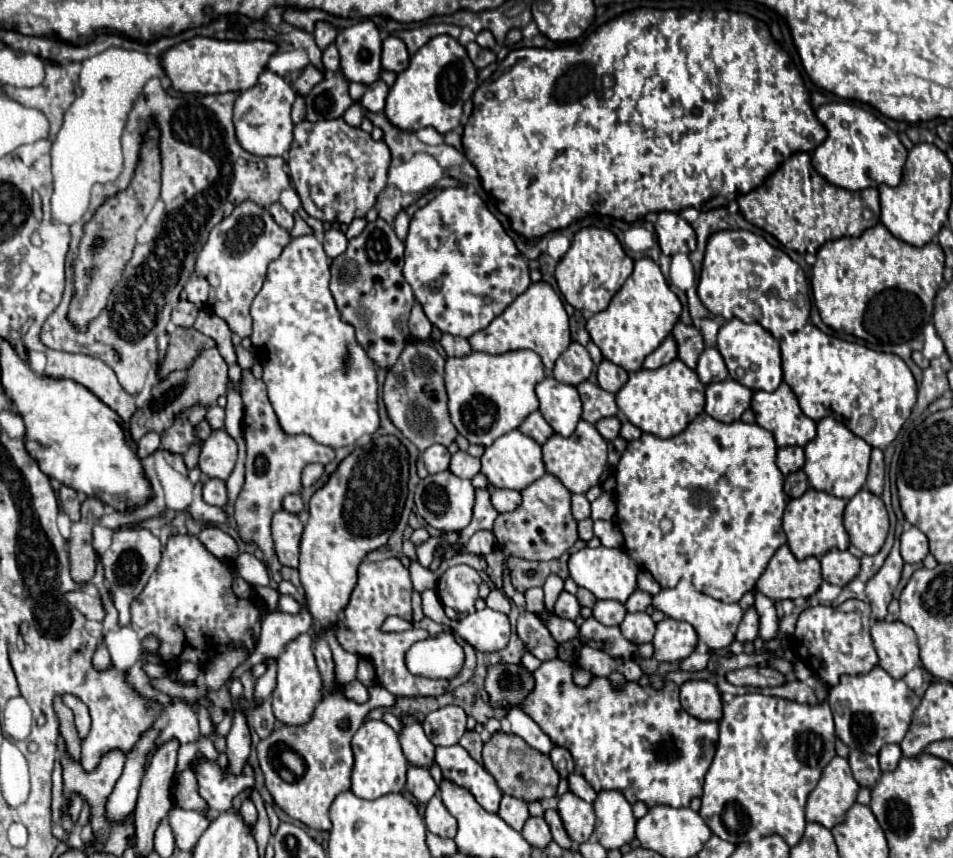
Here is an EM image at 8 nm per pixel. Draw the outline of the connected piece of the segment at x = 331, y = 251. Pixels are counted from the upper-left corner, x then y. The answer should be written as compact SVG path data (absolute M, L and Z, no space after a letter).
M338 229L326 231L326 235L324 235L324 251L326 251L326 255L330 259L342 255L346 251L346 245L348 245L348 239L344 237L342 231L338 231Z

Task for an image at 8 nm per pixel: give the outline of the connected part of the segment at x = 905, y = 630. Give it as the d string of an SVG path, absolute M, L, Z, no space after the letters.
M876 621L872 625L872 639L880 659L878 665L894 679L902 679L920 661L916 633L902 621Z

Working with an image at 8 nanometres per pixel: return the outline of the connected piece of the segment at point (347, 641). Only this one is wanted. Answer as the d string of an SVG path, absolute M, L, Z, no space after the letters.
M364 559L358 569L358 583L350 595L346 609L340 615L336 625L336 637L342 649L348 653L356 653L368 659L374 665L376 677L374 681L380 683L396 697L440 697L446 693L450 681L442 679L428 679L428 677L414 677L406 669L406 649L414 645L414 641L422 641L430 637L422 629L410 629L404 633L384 633L380 627L386 617L398 615L402 619L412 621L412 581L408 569L400 563L400 559L384 559L372 563Z

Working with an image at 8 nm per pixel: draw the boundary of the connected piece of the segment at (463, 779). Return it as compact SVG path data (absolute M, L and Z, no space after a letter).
M460 745L440 747L440 751L436 753L436 763L440 765L446 781L470 791L488 813L498 813L502 797L500 787L496 785L494 777Z

